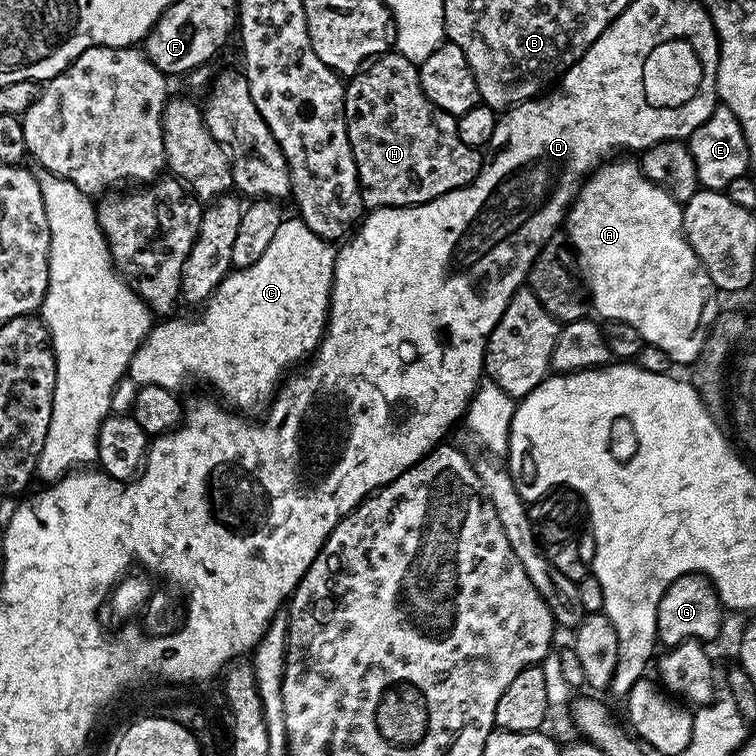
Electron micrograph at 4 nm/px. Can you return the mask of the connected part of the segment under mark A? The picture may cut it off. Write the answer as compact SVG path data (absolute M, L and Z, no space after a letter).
M620 158L609 159L595 168L580 185L580 192L566 217L567 243L579 267L586 273L586 288L597 317L630 322L645 344L662 350L673 365L691 366L700 357L708 329L717 318L718 289L710 282L710 274L706 274L698 254L694 254L684 237L683 207L669 192L662 190L662 186L650 182L635 159L616 159Z

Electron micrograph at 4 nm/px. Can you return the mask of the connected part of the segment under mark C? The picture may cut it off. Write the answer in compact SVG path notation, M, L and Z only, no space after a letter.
M284 218L274 233L274 238L270 241L270 246L266 247L262 256L253 265L245 268L237 268L225 276L224 281L212 291L206 303L199 309L200 317L197 320L172 320L164 318L159 322L153 323L146 338L134 350L134 358L130 358L128 376L134 378L134 382L140 386L162 386L166 390L176 392L180 390L187 380L205 380L218 395L225 405L231 406L236 410L248 410L244 408L256 408L260 403L271 401L278 385L285 379L289 370L295 369L301 362L307 361L308 357L316 351L320 344L320 339L324 336L324 327L328 324L328 307L330 306L330 294L332 293L332 279L334 278L334 268L336 262L337 249L333 241L323 240L310 226L306 226L304 221L299 218Z

